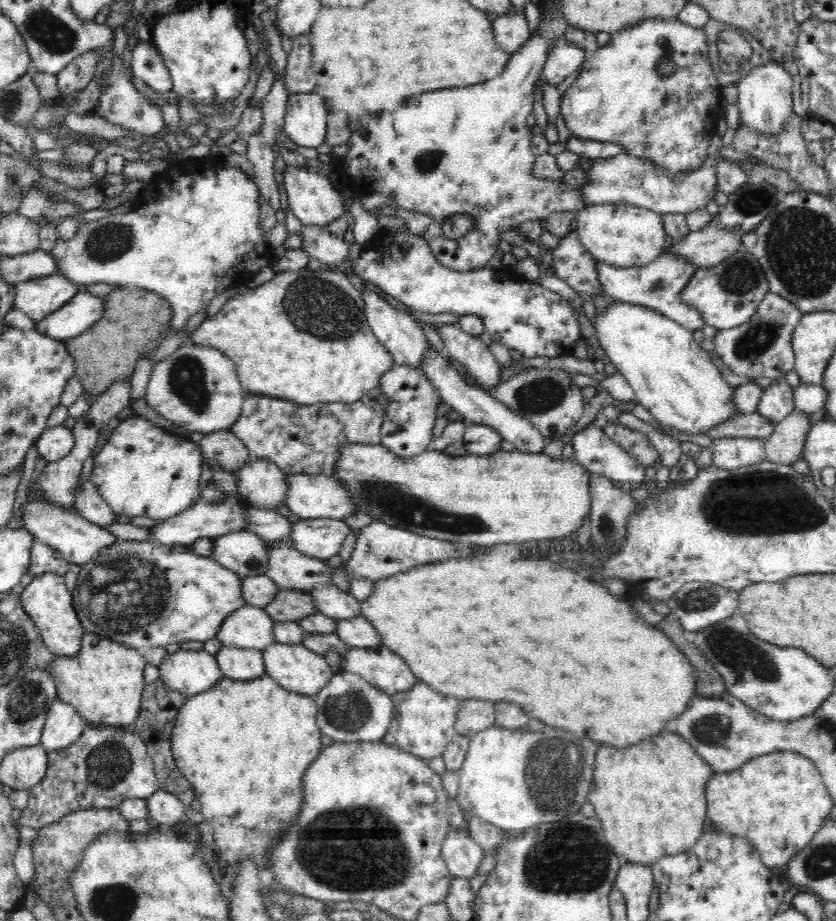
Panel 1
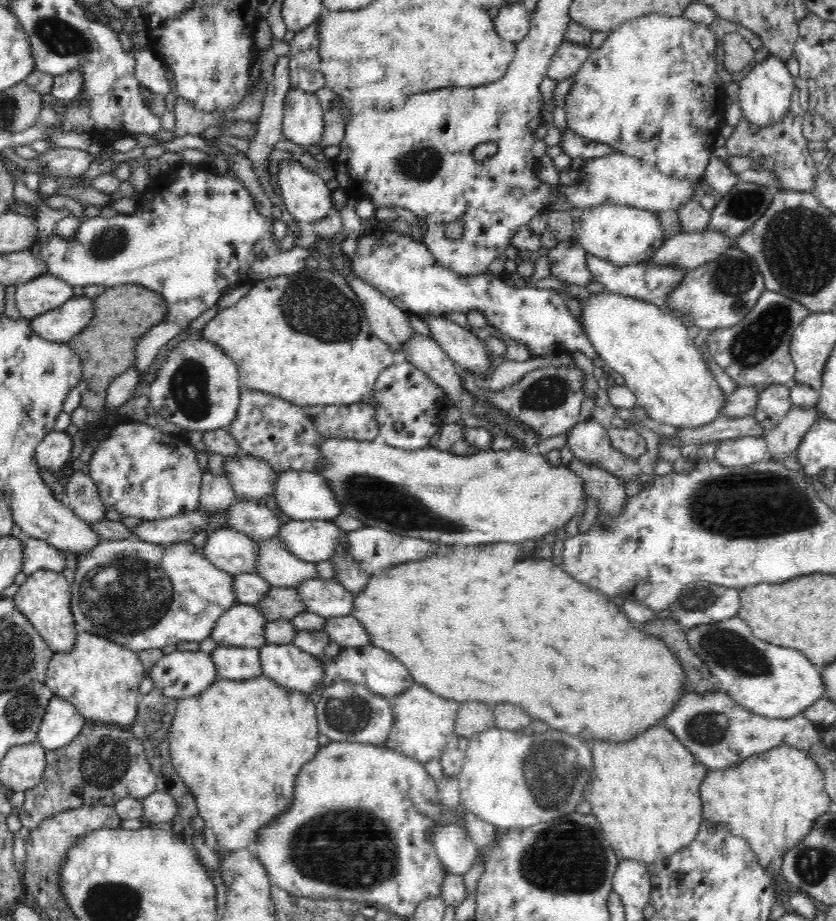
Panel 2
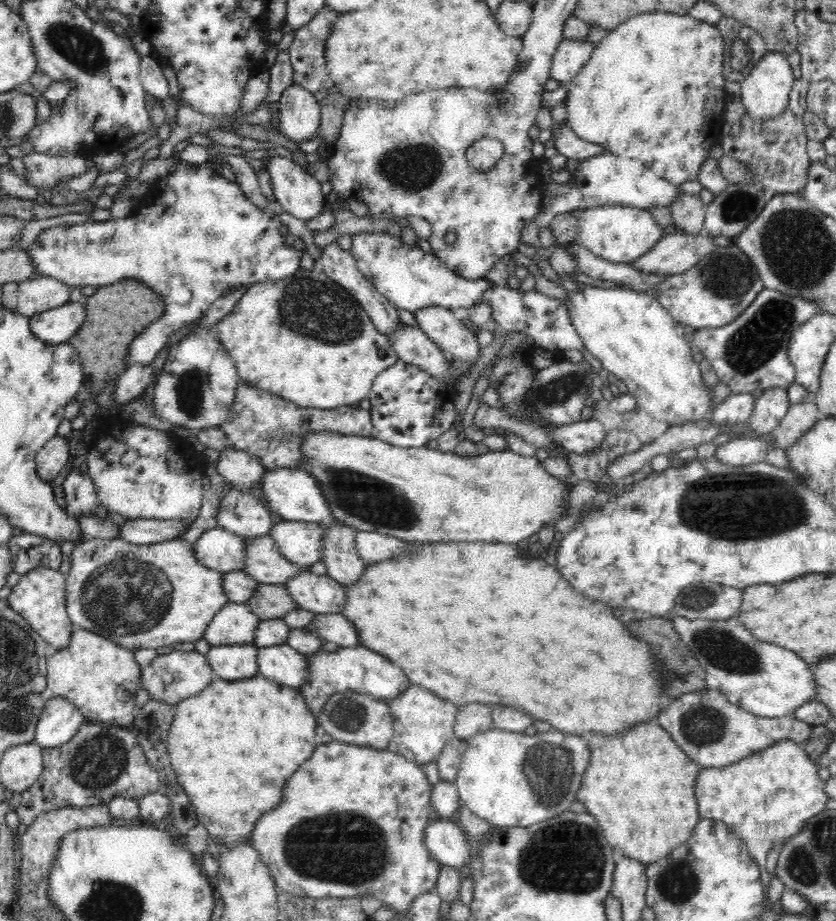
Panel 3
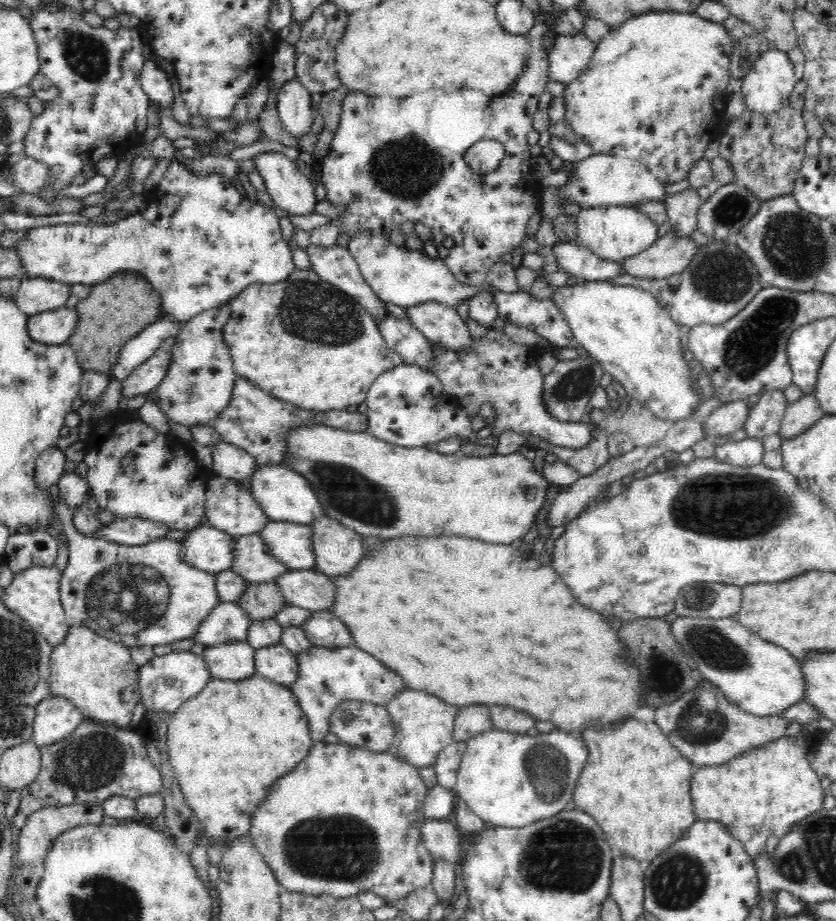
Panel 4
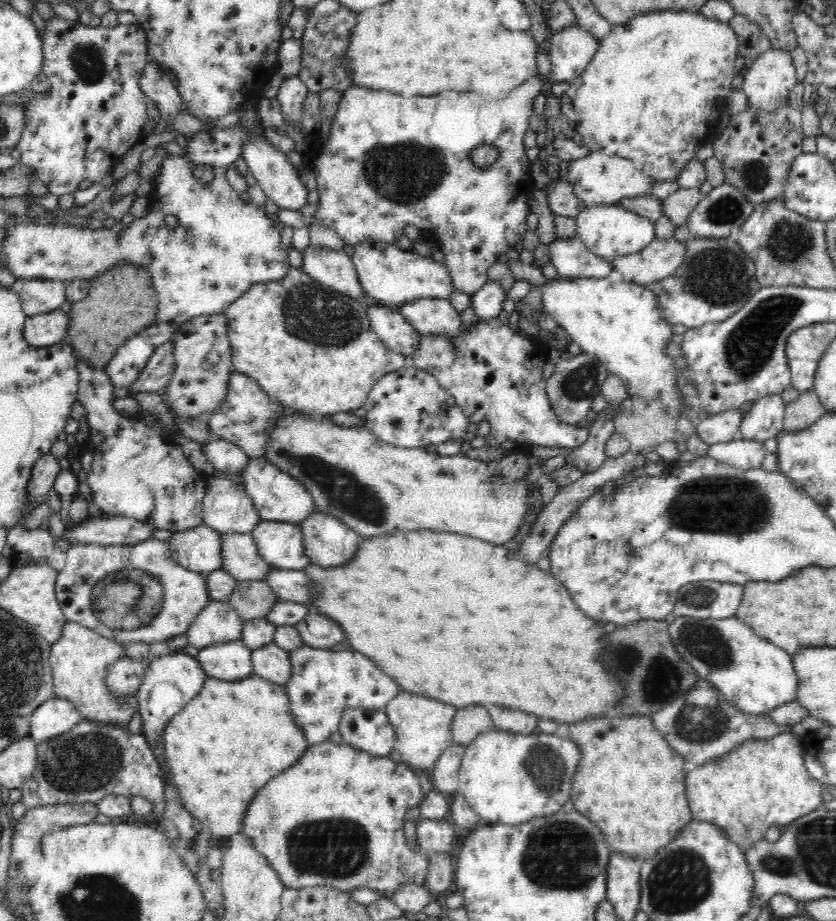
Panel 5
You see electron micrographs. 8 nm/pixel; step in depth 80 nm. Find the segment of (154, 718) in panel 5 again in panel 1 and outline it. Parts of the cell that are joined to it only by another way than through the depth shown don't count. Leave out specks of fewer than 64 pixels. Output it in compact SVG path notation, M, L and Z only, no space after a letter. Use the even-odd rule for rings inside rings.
M178 649L157 666L159 680L168 691L186 697L204 693L224 678L214 655L207 651Z

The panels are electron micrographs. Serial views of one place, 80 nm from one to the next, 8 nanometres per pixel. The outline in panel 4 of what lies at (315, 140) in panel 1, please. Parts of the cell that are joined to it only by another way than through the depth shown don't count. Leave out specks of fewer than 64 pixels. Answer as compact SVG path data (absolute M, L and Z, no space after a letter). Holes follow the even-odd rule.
M294 79L279 88L277 112L284 130L292 136L302 136L310 132L312 117L316 112L310 102L311 92Z

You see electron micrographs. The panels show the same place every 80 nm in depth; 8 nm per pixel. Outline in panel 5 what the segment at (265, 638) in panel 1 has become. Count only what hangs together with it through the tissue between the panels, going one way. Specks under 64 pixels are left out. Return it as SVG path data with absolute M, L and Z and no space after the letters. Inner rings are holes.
M210 601L195 617L187 628L185 635L190 646L194 648L206 648L210 645L240 640L244 621L225 601Z

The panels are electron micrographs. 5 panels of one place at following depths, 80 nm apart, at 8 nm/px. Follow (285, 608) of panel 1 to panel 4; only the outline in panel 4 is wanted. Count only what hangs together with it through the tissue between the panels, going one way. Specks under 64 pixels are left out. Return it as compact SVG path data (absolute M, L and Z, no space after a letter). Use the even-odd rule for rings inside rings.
M273 581L248 582L246 590L237 598L236 603L246 611L252 621L272 619L284 605L288 605L278 585Z

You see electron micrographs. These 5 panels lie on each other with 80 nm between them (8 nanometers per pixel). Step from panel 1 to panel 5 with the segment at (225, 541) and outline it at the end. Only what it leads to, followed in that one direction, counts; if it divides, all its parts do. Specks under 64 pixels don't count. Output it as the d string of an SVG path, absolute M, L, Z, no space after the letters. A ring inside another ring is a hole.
M206 524L173 533L167 540L169 559L202 574L221 568L221 532Z

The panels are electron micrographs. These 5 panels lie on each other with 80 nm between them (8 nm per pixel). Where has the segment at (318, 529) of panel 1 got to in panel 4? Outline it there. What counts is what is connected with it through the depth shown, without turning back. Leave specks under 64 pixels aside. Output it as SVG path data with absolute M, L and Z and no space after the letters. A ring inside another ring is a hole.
M268 521L259 535L267 546L268 554L283 562L290 570L302 570L316 566L312 531L311 523L306 525L296 522Z

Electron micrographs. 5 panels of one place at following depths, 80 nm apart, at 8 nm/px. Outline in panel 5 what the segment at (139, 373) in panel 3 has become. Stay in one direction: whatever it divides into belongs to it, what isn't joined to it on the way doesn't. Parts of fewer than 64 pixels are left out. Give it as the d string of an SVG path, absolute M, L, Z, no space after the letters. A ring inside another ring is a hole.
M173 341L165 342L152 354L140 372L138 380L128 386L130 394L135 392L159 392L165 389L174 376L176 368Z

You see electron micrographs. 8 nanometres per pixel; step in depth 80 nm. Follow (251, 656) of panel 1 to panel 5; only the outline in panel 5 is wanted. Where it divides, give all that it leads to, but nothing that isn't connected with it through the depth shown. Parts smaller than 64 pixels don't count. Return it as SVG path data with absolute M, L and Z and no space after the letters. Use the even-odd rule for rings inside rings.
M241 640L210 645L197 654L202 670L212 678L238 681L253 672L251 649Z

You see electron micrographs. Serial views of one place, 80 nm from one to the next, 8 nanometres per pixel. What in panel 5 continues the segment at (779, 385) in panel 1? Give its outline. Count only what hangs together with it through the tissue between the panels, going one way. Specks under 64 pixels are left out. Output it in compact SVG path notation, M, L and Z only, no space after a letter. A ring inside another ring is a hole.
M770 394L753 401L740 423L737 438L765 441L783 430L785 406L779 394Z

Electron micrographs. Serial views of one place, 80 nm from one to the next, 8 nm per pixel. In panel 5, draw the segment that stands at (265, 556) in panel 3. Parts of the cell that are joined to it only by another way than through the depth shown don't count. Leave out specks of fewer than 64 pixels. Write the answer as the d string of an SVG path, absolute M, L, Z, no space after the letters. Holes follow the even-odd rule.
M221 533L221 568L236 580L263 580L268 571L276 569L257 553L251 533Z

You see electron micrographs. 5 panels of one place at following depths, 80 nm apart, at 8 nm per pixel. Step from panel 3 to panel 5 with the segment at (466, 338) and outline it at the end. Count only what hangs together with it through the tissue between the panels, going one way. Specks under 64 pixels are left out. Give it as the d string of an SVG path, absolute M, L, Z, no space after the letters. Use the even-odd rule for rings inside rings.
M419 298L398 307L401 315L422 335L454 338L463 331L461 314L448 299Z

